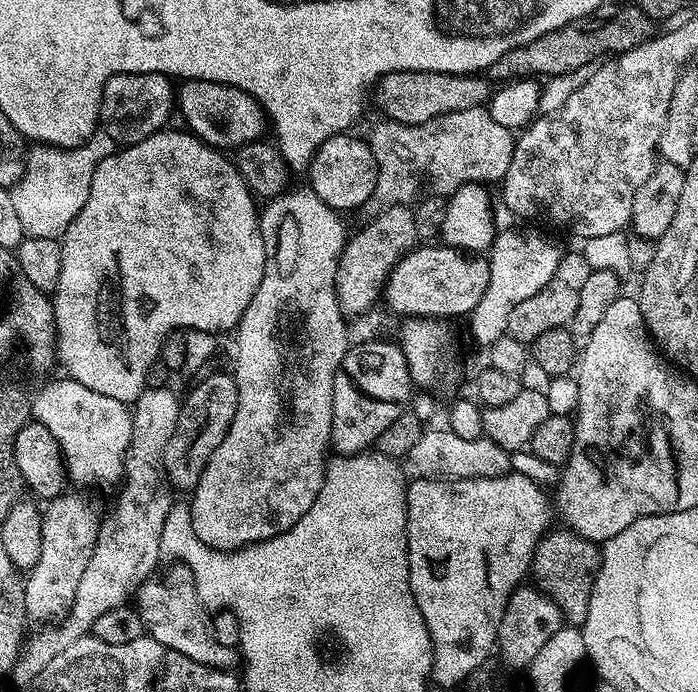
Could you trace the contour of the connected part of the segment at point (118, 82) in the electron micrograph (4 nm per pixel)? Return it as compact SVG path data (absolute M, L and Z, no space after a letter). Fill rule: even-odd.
M148 72L146 75L112 75L103 86L103 102L100 104L99 125L111 143L128 147L137 144L150 134L159 132L169 123L169 116L176 106L176 88L173 81L157 72Z

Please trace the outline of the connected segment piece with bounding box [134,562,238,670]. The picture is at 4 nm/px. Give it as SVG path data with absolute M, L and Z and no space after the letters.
M182 563L169 564L172 565L164 573L161 571L149 576L134 593L134 607L144 623L145 633L154 642L162 642L162 646L178 650L178 654L186 654L186 658L194 658L194 662L202 662L211 668L235 669L238 664L237 649L222 646L212 636L210 612L200 601L194 574Z

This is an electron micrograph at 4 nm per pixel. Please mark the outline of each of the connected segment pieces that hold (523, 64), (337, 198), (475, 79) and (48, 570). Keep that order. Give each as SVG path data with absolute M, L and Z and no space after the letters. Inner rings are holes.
M605 2L590 14L530 42L510 50L490 69L493 81L507 82L525 78L547 78L573 72L579 68L587 69L609 54L619 54L651 40L654 35L654 21L637 8L635 3L612 4ZM597 59L597 60L596 60ZM596 60L596 61L595 61Z
M341 134L322 142L322 146L312 155L312 163L306 169L306 176L312 179L310 181L312 192L318 194L318 198L322 198L322 202L326 202L326 206L336 209L341 214L347 214L351 208L367 205L371 201L376 185L376 159L371 147L365 141L363 144L358 137L352 135Z
M391 72L374 85L374 100L380 107L380 116L399 124L430 122L442 114L470 110L487 105L489 81L480 74L450 74L449 72Z
M64 495L47 501L40 517L42 554L38 554L38 562L24 580L24 610L29 621L56 622L70 610L74 594L78 594L78 582L86 571L86 562L90 562L90 554L94 554L101 513L88 508L87 502L80 496Z

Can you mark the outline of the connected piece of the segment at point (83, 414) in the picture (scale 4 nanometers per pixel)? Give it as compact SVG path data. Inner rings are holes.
M71 378L52 380L37 396L31 397L35 423L46 426L58 442L64 457L67 479L76 484L104 484L123 477L126 446L130 446L132 414L118 398L106 398L90 386Z

